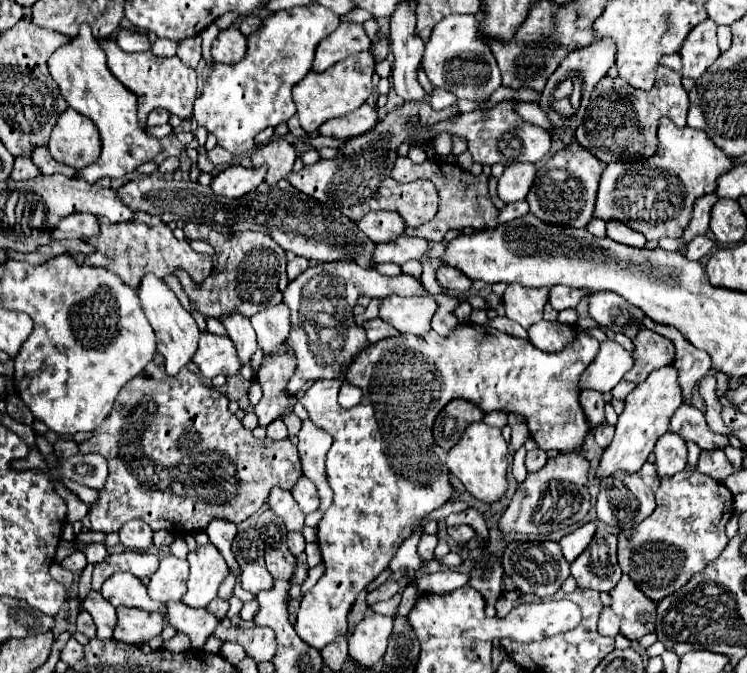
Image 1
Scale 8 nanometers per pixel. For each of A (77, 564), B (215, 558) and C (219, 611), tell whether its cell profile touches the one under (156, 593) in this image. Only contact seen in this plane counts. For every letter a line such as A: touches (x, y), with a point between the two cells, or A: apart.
A: apart
B: touches (187, 579)
C: apart

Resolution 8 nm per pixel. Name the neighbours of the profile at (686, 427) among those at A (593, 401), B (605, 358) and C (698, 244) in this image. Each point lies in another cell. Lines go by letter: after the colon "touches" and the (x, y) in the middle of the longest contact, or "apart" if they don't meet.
A: apart
B: apart
C: apart

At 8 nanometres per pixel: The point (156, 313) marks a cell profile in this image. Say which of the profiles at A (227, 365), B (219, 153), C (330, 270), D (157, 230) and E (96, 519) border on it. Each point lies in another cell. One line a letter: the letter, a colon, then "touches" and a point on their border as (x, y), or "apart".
A: touches (197, 346)
B: apart
C: apart
D: touches (147, 274)
E: touches (165, 366)

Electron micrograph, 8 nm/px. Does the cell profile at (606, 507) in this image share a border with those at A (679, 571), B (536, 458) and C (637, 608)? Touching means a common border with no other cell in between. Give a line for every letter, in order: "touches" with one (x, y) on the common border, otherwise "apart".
A: touches (651, 512)
B: apart
C: apart

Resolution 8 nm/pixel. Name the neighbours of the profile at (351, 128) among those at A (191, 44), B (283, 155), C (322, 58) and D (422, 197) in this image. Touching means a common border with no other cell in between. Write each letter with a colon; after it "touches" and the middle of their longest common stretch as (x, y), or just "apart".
A: apart
B: apart
C: apart
D: touches (363, 132)

